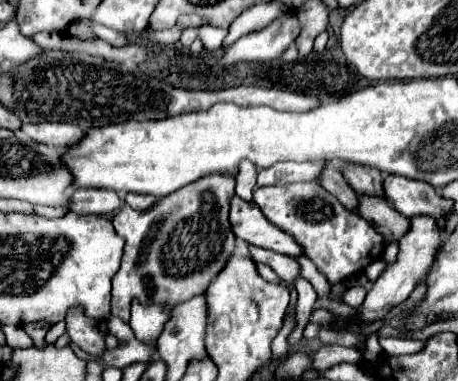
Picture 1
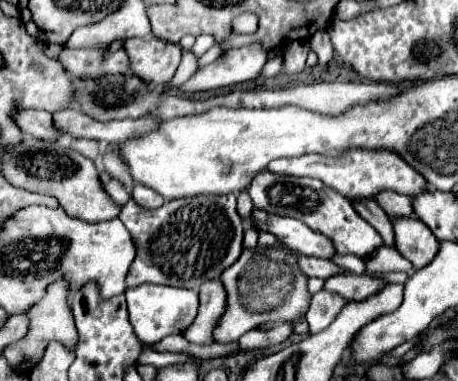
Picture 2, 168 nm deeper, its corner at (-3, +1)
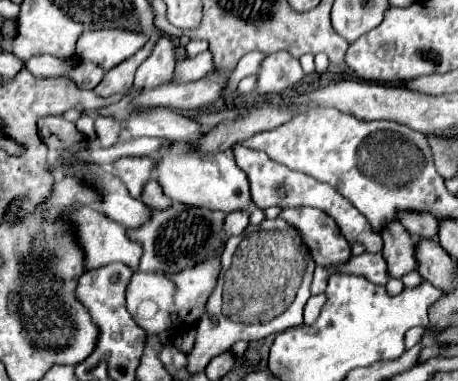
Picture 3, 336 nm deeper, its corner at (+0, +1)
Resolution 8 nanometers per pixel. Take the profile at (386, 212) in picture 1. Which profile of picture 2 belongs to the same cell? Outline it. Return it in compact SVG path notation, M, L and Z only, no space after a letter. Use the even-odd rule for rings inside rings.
M390 218L394 226L394 246L408 258L414 268L424 268L438 252L438 240L418 218Z

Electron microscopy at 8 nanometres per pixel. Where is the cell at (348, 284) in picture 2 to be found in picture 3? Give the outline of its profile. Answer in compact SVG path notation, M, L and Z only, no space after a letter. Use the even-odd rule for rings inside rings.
M391 222L383 232L385 240L383 256L389 264L389 274L391 278L401 278L413 270L417 270L417 260L415 260L415 240L411 234L401 226L399 222Z

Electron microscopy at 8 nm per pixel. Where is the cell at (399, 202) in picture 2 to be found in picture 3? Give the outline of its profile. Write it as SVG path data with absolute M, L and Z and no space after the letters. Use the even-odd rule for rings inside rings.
M401 212L399 220L413 238L429 238L431 240L439 232L439 222L435 224L435 218L427 212Z

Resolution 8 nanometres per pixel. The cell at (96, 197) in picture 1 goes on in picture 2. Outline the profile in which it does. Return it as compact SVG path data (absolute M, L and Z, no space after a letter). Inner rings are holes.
M108 172L100 174L100 182L104 186L104 190L108 190L108 194L112 194L114 202L120 202L124 206L124 202L128 202L128 192L124 190L124 186L120 182L116 182L114 178L108 176Z

